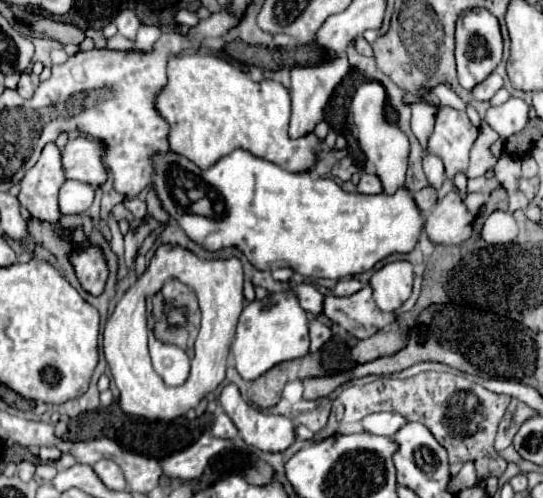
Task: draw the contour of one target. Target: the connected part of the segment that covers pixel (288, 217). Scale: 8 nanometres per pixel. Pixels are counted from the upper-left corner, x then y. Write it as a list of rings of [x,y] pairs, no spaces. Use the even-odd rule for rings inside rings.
[[[173,151],[155,157],[155,191],[163,201],[165,211],[177,219],[183,231],[209,251],[235,245],[261,271],[291,267],[307,277],[343,279],[365,273],[375,263],[393,253],[411,253],[423,233],[423,215],[413,201],[411,191],[401,187],[393,195],[363,195],[345,193],[333,179],[311,177],[309,173],[289,173],[275,163],[253,157],[247,151],[233,151],[221,157],[207,171]]]

